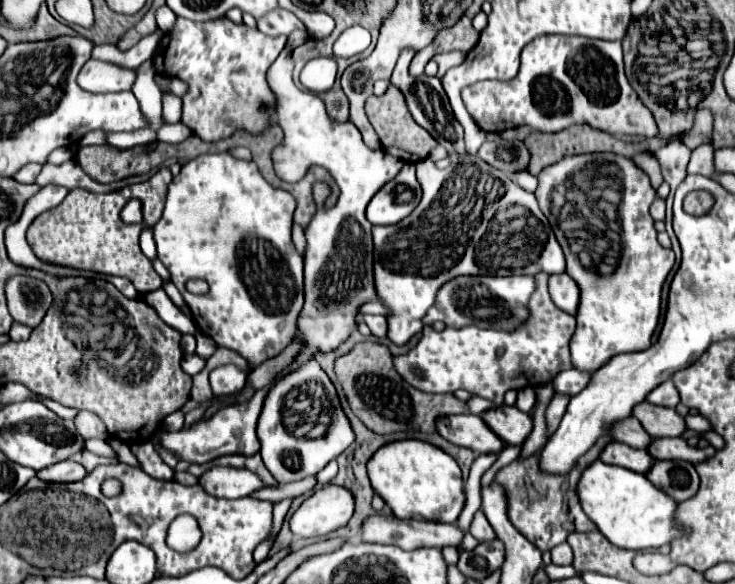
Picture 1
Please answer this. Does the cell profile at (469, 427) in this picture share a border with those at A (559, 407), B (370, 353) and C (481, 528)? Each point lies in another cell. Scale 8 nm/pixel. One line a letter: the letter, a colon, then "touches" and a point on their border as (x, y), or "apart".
A: apart
B: touches (446, 416)
C: apart

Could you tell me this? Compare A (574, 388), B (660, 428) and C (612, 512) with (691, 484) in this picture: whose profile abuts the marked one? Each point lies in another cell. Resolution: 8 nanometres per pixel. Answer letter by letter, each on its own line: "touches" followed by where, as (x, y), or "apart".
A: apart
B: apart
C: touches (660, 489)

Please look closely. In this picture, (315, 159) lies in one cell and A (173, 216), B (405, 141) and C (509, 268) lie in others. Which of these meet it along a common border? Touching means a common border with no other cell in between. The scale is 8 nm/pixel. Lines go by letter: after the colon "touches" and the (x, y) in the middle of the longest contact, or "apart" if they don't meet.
A: touches (303, 297)
B: touches (393, 155)
C: touches (373, 261)

